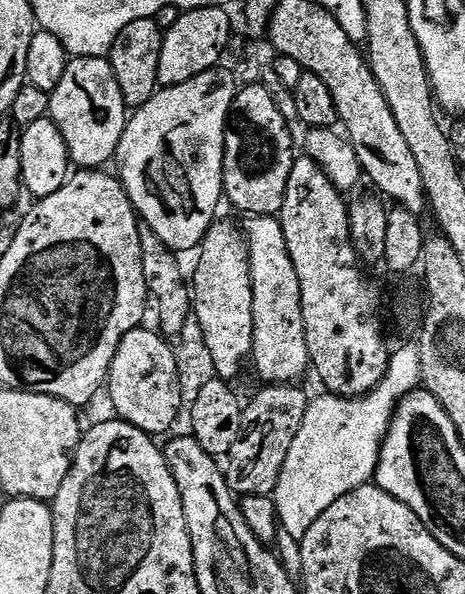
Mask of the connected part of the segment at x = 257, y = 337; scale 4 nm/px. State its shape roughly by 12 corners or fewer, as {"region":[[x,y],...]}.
{"region":[[276,216],[244,225],[253,354],[266,385],[311,368],[300,286]]}

